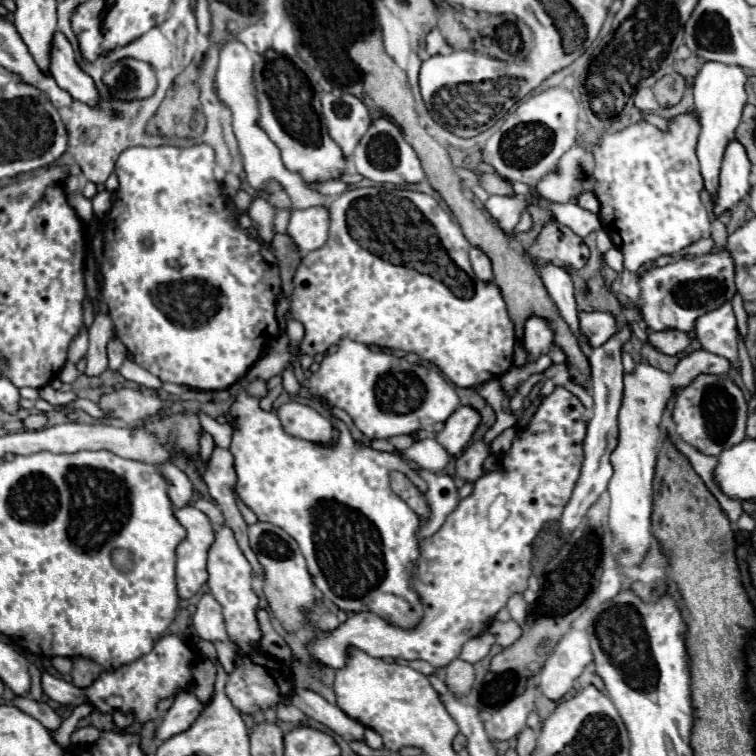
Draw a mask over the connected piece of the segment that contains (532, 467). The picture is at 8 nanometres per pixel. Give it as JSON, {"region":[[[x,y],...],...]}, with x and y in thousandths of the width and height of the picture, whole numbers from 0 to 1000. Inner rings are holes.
{"region":[[[735,511],[733,519],[720,526],[698,566],[677,585],[675,595],[661,603],[659,616],[627,638],[624,653],[606,664],[603,675],[590,685],[590,690],[574,709],[556,714],[556,738],[550,743],[550,754],[542,762],[542,778],[556,788],[561,804],[561,815],[550,825],[550,831],[534,833],[519,828],[495,810],[474,810],[455,825],[450,825],[450,831],[439,836],[423,836],[415,849],[407,849],[407,854],[413,857],[413,870],[447,886],[458,878],[458,857],[463,852],[487,862],[495,870],[556,870],[569,876],[574,884],[587,884],[601,870],[606,870],[614,849],[638,839],[638,833],[643,833],[653,820],[656,810],[669,802],[672,791],[680,786],[690,786],[698,778],[706,712],[720,698],[720,693],[741,688],[743,675],[751,667],[759,640],[767,630],[767,616],[772,608],[770,585],[775,577],[770,545],[772,537],[767,534],[767,529],[749,513]]]}

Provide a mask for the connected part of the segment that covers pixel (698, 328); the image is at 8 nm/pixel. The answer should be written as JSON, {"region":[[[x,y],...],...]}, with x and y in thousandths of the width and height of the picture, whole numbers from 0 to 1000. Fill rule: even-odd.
{"region":[[[966,399],[942,413],[926,418],[918,429],[918,439],[931,463],[950,471],[966,471],[971,487],[976,487],[976,437]]]}

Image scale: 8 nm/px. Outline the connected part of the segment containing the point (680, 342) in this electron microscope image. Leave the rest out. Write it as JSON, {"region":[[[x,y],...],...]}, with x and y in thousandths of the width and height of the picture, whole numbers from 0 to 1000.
{"region":[[[876,437],[876,439],[857,439],[857,452],[876,468],[897,468],[910,458],[913,450],[907,439]]]}

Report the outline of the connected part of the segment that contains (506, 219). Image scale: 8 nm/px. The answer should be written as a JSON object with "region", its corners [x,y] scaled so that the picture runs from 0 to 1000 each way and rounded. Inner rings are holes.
{"region":[[[688,257],[677,262],[675,259],[648,259],[640,272],[646,283],[653,288],[653,294],[661,299],[661,304],[669,310],[677,310],[680,299],[688,291],[688,280],[696,278],[698,267],[712,267],[712,265],[704,259],[688,259]]]}

